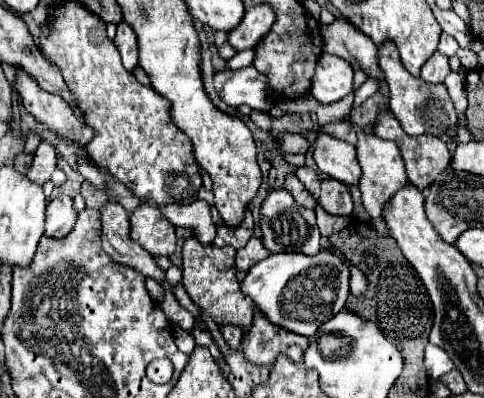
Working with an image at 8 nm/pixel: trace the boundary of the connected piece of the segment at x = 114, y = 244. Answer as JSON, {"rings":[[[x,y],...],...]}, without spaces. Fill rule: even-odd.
{"rings":[[[116,202],[106,204],[100,212],[102,212],[102,248],[108,252],[108,256],[124,266],[134,268],[146,278],[154,278],[162,286],[166,272],[158,268],[150,252],[140,248],[140,244],[136,244],[130,238],[128,212]]]}

